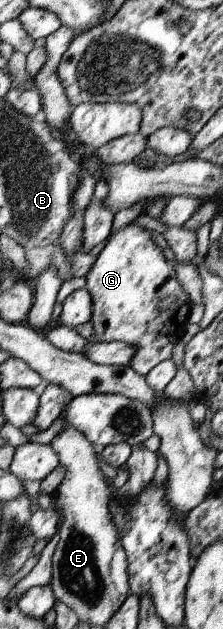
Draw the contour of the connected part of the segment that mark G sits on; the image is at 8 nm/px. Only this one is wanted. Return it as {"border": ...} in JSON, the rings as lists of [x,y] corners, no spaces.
{"border":[[[128,224],[109,239],[97,250],[97,260],[85,275],[85,288],[93,299],[93,310],[90,322],[93,325],[92,342],[126,342],[135,348],[129,366],[142,377],[161,361],[172,357],[172,349],[178,341],[185,338],[190,315],[191,304],[189,295],[178,281],[176,270],[171,262],[166,260],[162,249],[150,238],[150,231],[142,227]]]}

